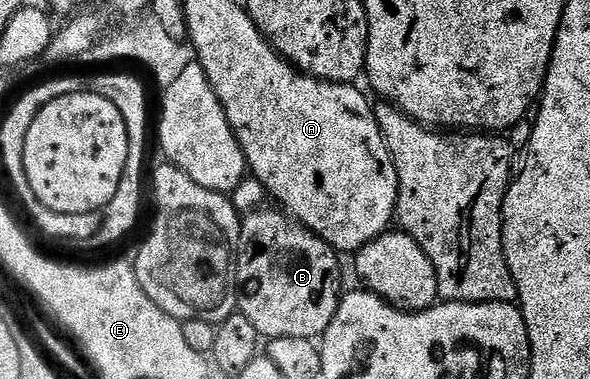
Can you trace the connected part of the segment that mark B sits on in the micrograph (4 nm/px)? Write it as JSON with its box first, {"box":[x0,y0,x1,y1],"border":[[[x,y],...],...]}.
{"box":[236,209,343,340],"border":[[[259,209],[249,212],[242,219],[242,232],[238,234],[238,246],[236,248],[236,285],[238,286],[238,311],[248,317],[248,321],[252,321],[252,325],[256,325],[259,336],[265,337],[267,340],[279,339],[280,337],[304,337],[305,339],[317,340],[328,329],[328,325],[332,325],[332,317],[336,317],[336,309],[338,301],[343,294],[342,287],[342,267],[338,264],[340,259],[339,252],[333,247],[328,246],[323,239],[309,231],[301,223],[295,221],[289,214],[283,213],[281,210],[266,211],[267,209]]]}

